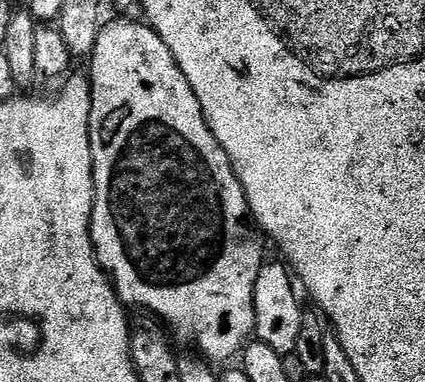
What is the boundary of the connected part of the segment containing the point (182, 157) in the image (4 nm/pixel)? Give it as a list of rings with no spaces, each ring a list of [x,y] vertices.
[[[106,21],[101,27],[98,42],[94,46],[91,59],[88,61],[88,64],[90,64],[89,71],[87,71],[87,77],[89,85],[93,88],[93,91],[91,92],[91,116],[89,117],[89,139],[91,140],[91,156],[93,157],[93,224],[91,227],[93,232],[93,249],[97,255],[98,262],[101,263],[101,269],[109,275],[113,283],[113,289],[117,291],[118,298],[121,299],[126,307],[132,308],[132,306],[138,306],[138,308],[141,309],[138,311],[148,312],[150,315],[156,316],[166,327],[172,328],[175,331],[175,334],[175,329],[177,329],[178,335],[176,334],[176,337],[178,339],[181,337],[185,342],[194,342],[194,344],[198,346],[194,347],[199,351],[202,358],[207,358],[214,364],[220,364],[220,362],[227,361],[228,358],[234,357],[233,359],[236,359],[238,355],[244,351],[250,339],[254,337],[257,324],[255,316],[255,282],[259,276],[261,267],[264,266],[267,261],[267,255],[265,255],[266,239],[263,237],[262,231],[258,229],[253,221],[253,213],[247,204],[247,196],[243,192],[241,181],[235,176],[231,160],[227,156],[227,152],[223,152],[219,140],[215,140],[215,136],[211,132],[211,128],[203,116],[203,108],[199,104],[199,100],[195,96],[191,84],[187,84],[187,76],[183,76],[183,72],[179,68],[179,64],[175,60],[171,48],[167,48],[167,44],[159,37],[159,35],[157,35],[157,31],[154,30],[152,26],[146,24],[144,21],[141,22]]]

